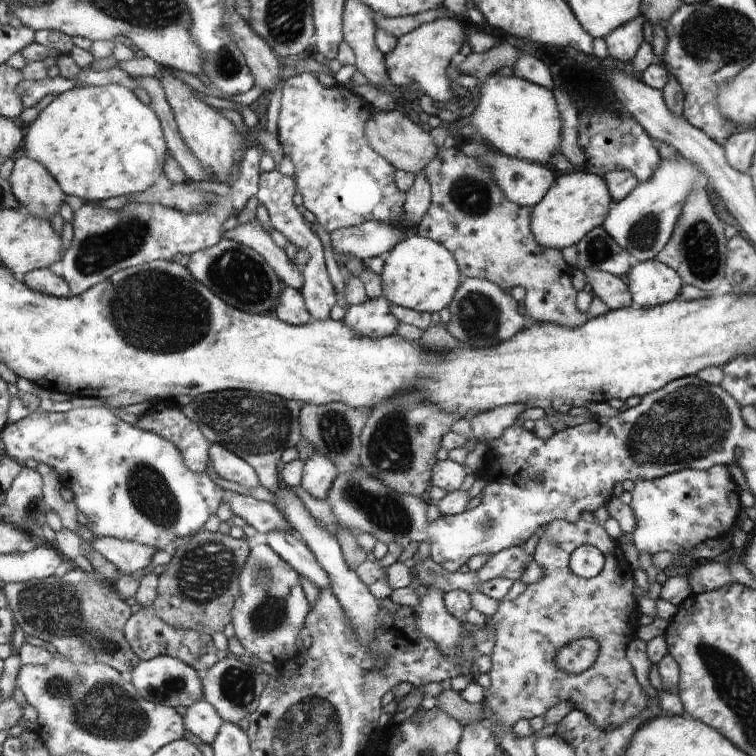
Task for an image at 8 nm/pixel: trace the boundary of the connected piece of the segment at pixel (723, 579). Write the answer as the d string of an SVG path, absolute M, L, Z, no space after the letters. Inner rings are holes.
M703 560L701 564L686 574L686 578L689 581L691 593L697 594L718 591L734 584L729 566L722 562Z

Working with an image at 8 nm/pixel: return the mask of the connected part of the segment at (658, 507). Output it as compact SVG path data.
M721 465L706 471L683 469L670 475L638 481L631 492L629 506L637 519L637 526L631 538L638 551L650 555L659 552L678 554L680 548L692 550L698 544L724 537L738 518L738 486Z

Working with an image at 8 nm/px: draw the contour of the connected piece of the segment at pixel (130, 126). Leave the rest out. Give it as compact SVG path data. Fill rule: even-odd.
M82 85L57 98L26 129L26 154L41 161L58 180L67 195L77 195L84 202L103 201L129 194L140 195L153 188L166 173L170 158L165 125L153 110L122 85L98 87Z

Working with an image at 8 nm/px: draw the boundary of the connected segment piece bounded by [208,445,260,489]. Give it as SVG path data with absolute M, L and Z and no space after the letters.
M214 445L208 454L212 457L214 470L222 479L250 489L260 485L260 478L253 466L229 452L225 446Z

